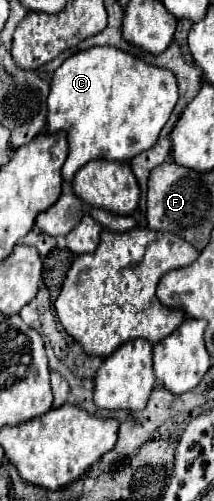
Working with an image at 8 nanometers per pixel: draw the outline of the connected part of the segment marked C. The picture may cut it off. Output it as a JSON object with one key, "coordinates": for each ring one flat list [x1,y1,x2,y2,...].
{"coordinates":[[92,47,70,55,54,73,52,87,48,95,48,117,46,127,50,133,64,131,68,137,68,161,62,167,64,183,72,183,76,171,94,159,110,161,130,161,138,151,152,147,166,125,174,105,178,101,178,85,170,71,144,63,142,59,112,49,112,47]]}

